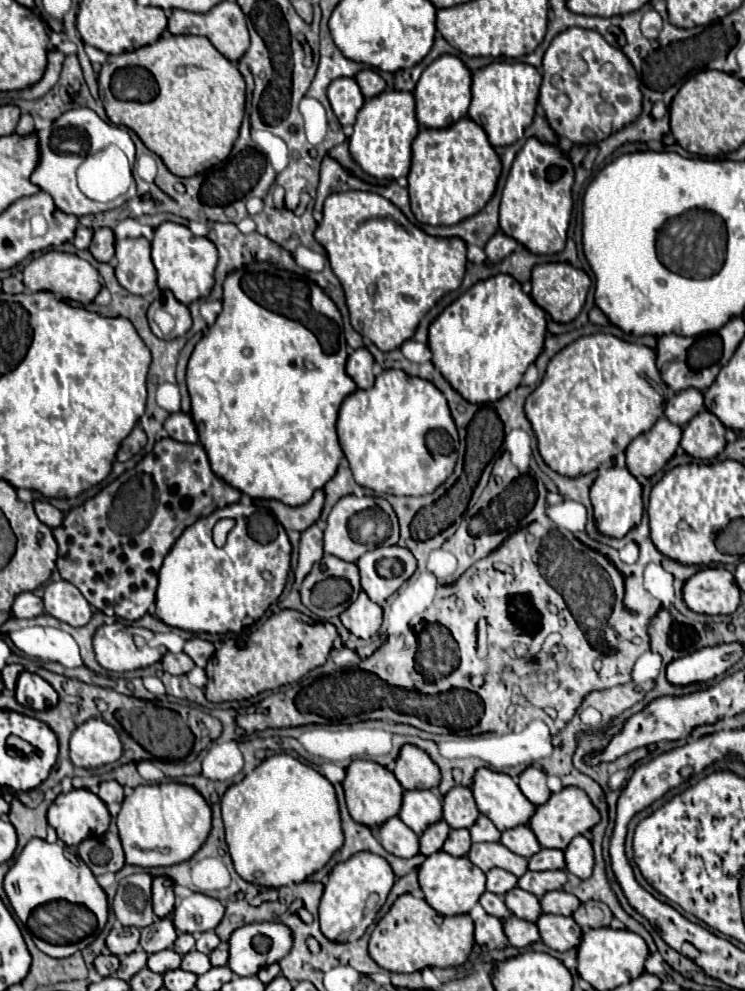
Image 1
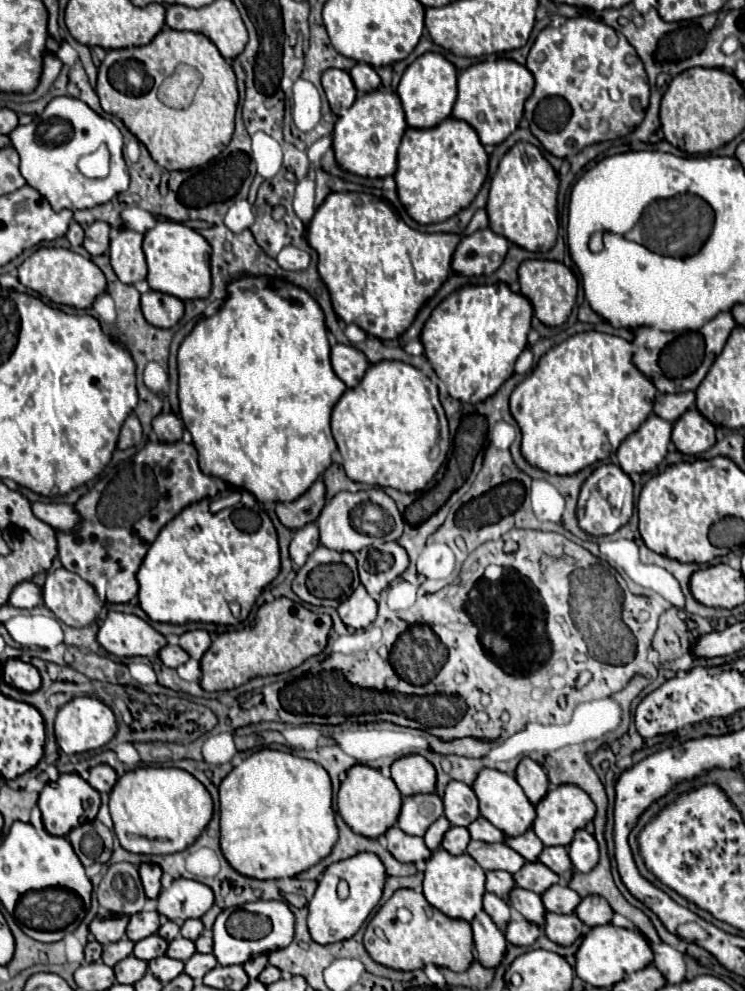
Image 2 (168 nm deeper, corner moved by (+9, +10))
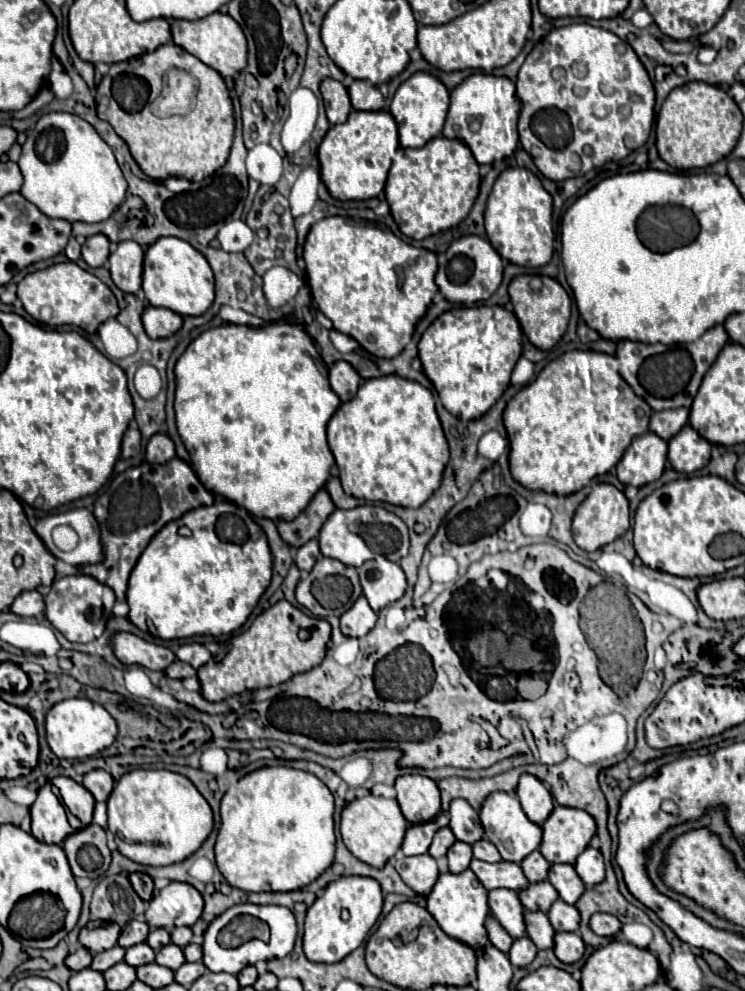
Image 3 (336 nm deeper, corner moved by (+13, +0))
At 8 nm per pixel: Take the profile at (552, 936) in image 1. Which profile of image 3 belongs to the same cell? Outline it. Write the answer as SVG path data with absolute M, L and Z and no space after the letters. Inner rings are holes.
M557 932L557 936L555 936L555 948L553 950L555 950L555 956L561 962L573 964L573 962L577 962L577 960L583 958L583 954L585 954L585 942L575 932Z

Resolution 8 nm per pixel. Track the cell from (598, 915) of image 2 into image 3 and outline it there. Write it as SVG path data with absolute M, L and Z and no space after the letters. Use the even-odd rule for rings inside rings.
M593 914L591 916L591 930L599 936L605 936L605 938L611 938L615 936L619 930L621 930L621 922L617 920L617 916L613 914Z

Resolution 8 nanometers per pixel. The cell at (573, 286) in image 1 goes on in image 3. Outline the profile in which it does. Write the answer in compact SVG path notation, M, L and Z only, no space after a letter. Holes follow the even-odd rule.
M529 274L517 276L509 286L509 298L515 308L515 316L521 324L523 334L535 348L549 350L561 340L569 322L571 298L557 280L549 276L529 276Z

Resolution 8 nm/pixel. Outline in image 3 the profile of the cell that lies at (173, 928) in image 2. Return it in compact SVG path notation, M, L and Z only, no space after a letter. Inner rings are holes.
M155 928L155 930L151 930L149 936L147 936L147 944L149 944L153 950L159 950L159 948L163 948L163 946L169 944L169 942L171 942L171 938L169 938L169 932L167 932L165 928Z

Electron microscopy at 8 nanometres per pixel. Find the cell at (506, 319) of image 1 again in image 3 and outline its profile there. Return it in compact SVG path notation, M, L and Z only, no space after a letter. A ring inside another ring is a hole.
M455 306L453 310L441 314L423 332L419 342L419 360L449 414L457 416L461 422L475 420L501 398L501 394L509 386L511 370L521 356L521 336L523 334L517 318L501 306Z

